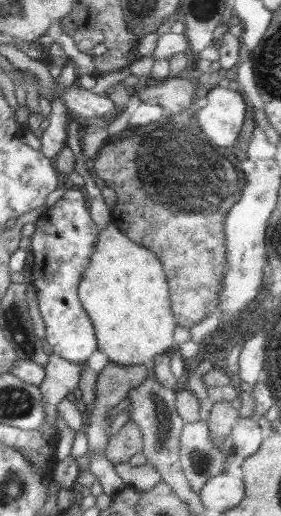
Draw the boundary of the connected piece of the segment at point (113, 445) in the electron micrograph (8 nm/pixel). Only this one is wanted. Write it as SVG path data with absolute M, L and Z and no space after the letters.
M132 420L111 436L106 446L106 457L114 465L127 462L134 454L141 453L144 447L141 429Z

